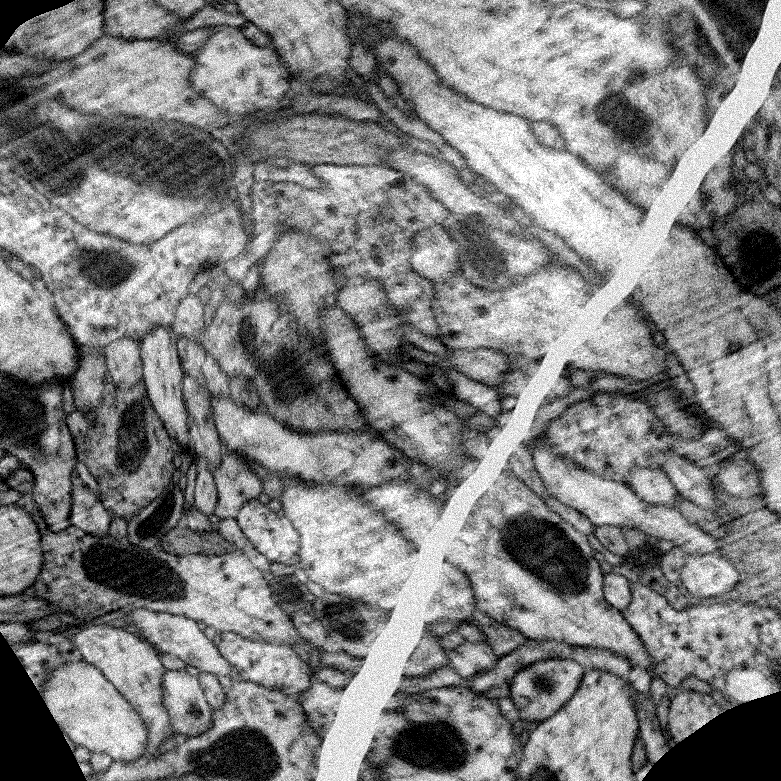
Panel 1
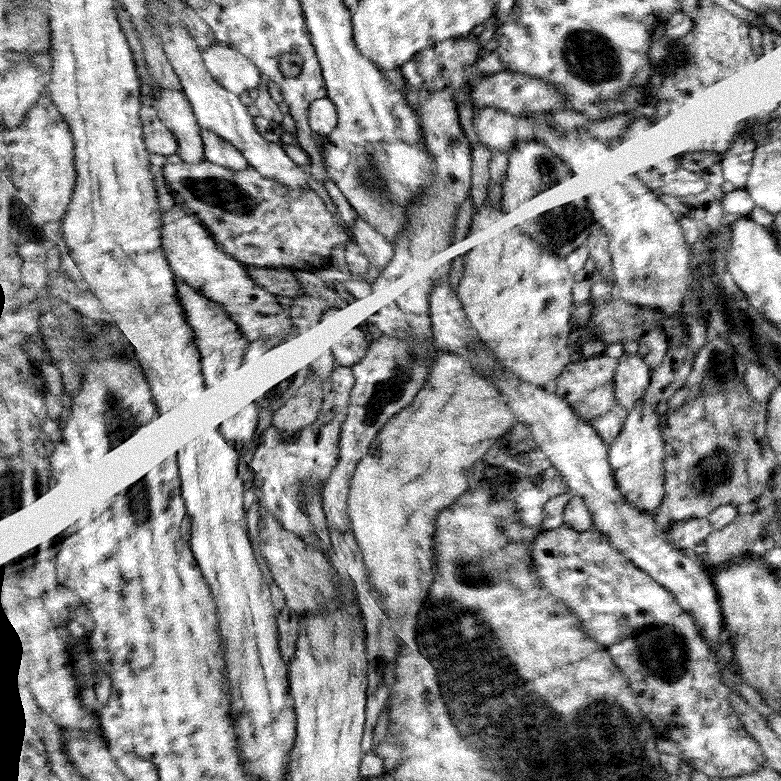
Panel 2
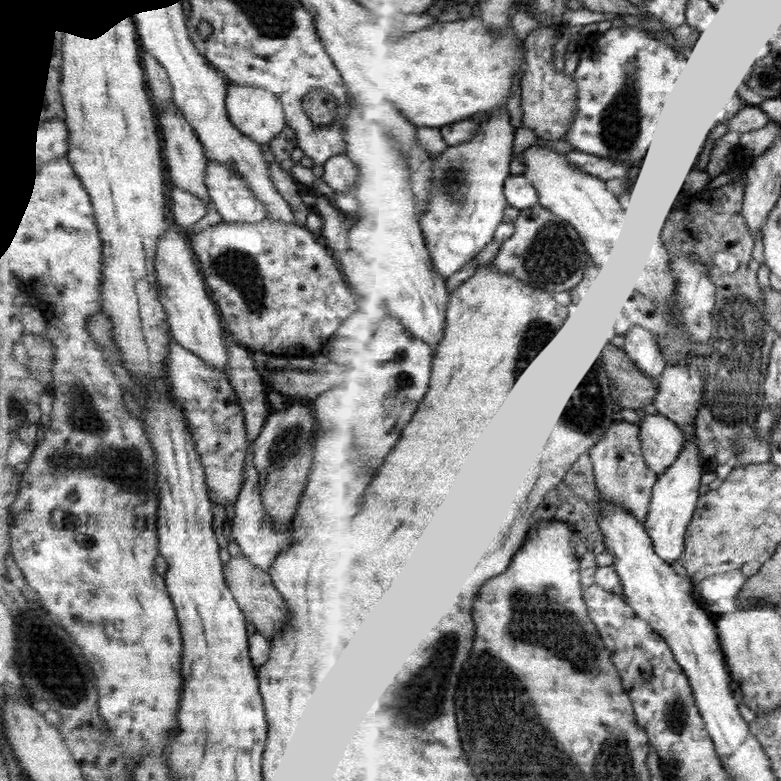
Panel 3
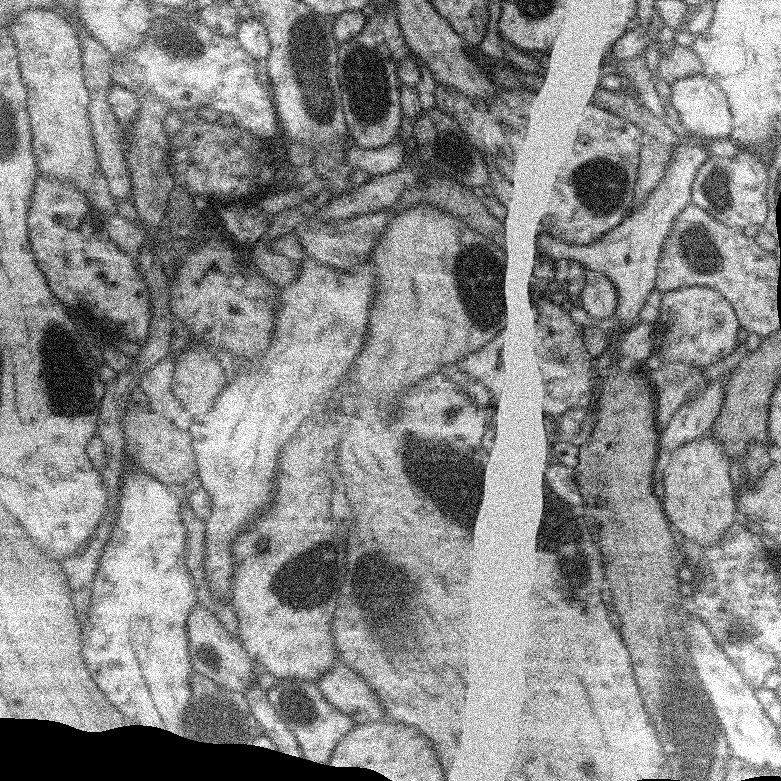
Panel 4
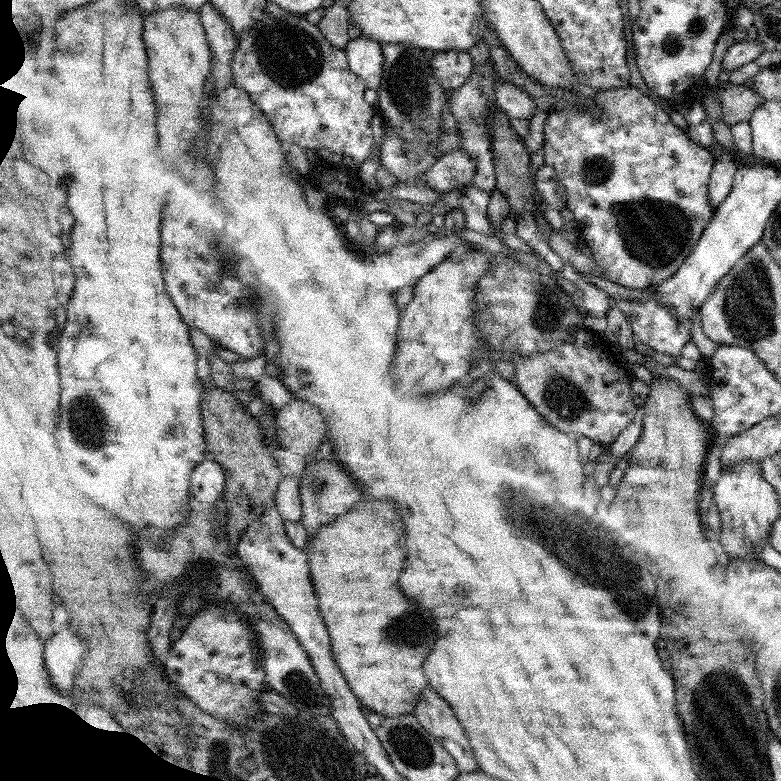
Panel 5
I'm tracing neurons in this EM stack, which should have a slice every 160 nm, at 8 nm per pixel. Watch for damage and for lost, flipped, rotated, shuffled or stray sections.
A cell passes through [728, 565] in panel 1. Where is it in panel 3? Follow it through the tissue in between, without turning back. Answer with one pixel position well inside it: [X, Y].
[257, 112]

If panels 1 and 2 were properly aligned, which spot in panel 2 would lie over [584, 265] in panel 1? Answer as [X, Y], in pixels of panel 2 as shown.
[201, 357]

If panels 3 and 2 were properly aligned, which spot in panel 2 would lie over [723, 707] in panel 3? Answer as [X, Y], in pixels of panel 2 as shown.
[729, 652]

